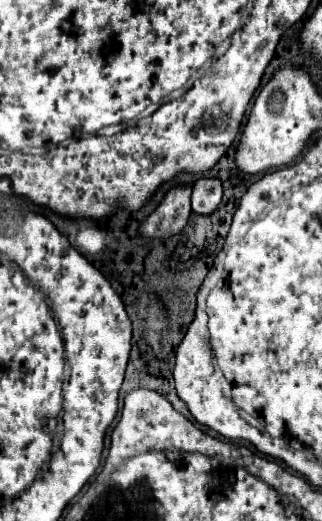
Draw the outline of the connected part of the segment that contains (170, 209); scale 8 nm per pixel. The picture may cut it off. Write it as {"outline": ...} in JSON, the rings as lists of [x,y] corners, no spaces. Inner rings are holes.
{"outline":[[[190,186],[172,188],[162,204],[140,224],[138,234],[144,238],[166,240],[176,232],[182,232],[192,210],[190,210]]]}

